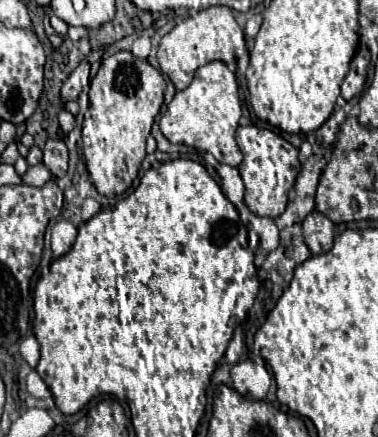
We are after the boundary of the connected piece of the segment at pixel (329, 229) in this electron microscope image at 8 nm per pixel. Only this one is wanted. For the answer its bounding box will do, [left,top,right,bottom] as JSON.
[303,211,335,255]

